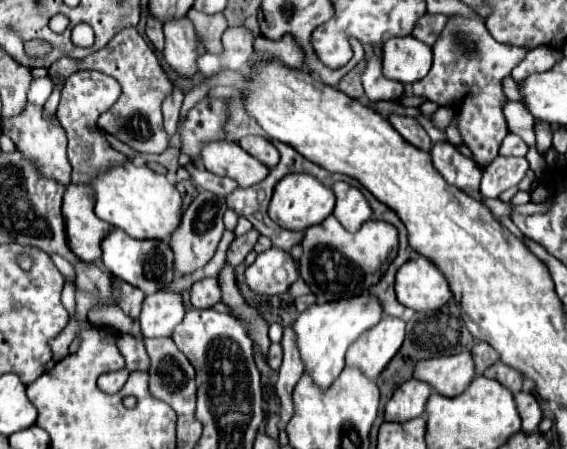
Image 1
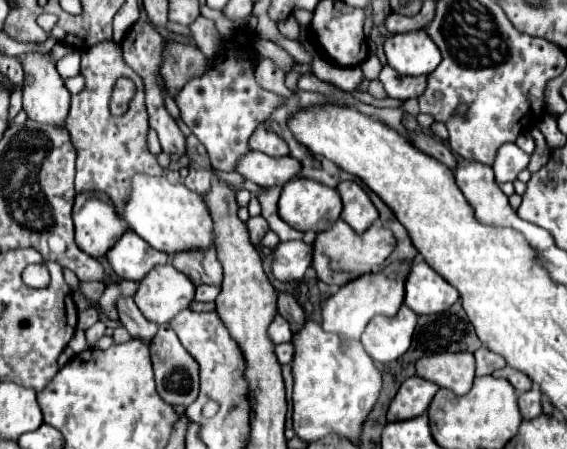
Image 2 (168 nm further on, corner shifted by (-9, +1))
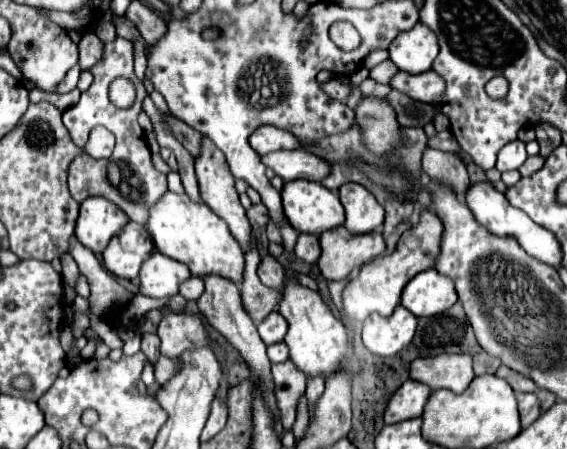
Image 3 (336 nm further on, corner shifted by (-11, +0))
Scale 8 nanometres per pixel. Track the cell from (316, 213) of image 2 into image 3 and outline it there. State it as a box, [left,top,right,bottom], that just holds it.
[282,180,344,234]

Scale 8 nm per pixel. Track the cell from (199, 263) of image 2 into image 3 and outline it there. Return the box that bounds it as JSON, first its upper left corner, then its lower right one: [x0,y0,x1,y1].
[198,274,282,430]

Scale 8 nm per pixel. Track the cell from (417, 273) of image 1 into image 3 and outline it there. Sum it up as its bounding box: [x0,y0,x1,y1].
[402,268,458,316]

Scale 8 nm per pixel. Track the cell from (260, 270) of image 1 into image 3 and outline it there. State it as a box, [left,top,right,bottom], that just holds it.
[294,234,320,264]

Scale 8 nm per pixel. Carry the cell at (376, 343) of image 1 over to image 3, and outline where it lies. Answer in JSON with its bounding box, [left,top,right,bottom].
[362,306,418,356]

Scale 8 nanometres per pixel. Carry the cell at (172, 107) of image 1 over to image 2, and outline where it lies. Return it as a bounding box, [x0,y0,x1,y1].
[160,41,206,95]

